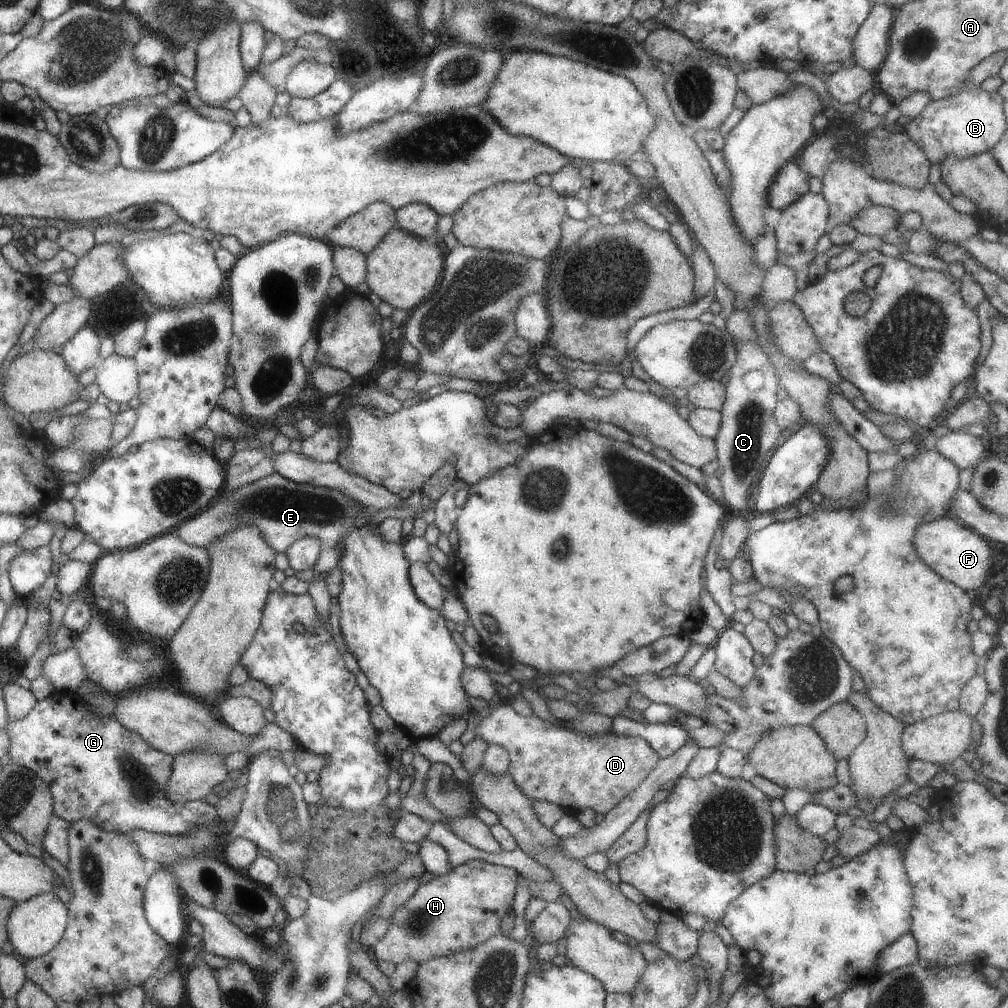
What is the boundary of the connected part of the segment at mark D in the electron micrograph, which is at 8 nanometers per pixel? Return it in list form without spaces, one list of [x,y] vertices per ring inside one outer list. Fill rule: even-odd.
[[[500,705],[483,717],[473,730],[474,738],[484,740],[489,745],[502,746],[508,752],[506,773],[513,779],[519,790],[530,800],[543,800],[559,805],[567,813],[574,815],[585,809],[604,815],[619,804],[649,774],[660,758],[658,754],[639,737],[616,735],[610,730],[599,737],[581,736],[561,726],[554,726],[536,715],[517,715],[510,705]]]

